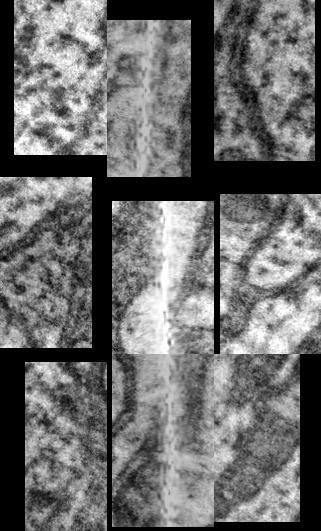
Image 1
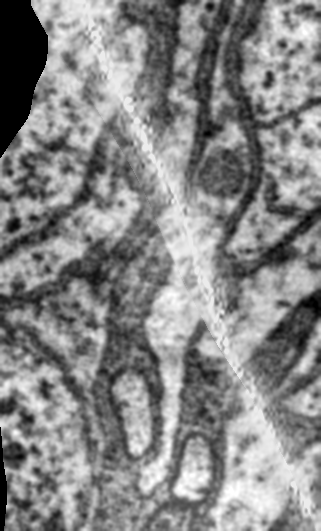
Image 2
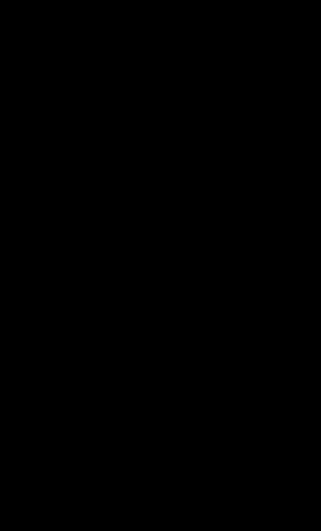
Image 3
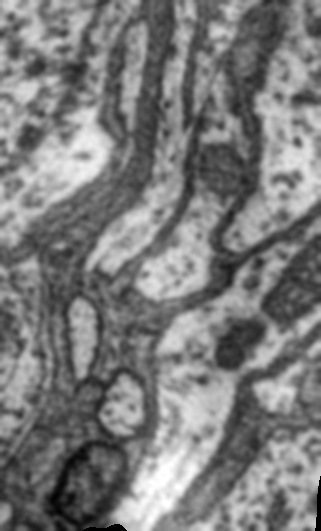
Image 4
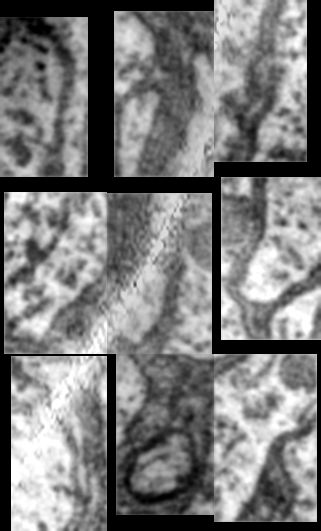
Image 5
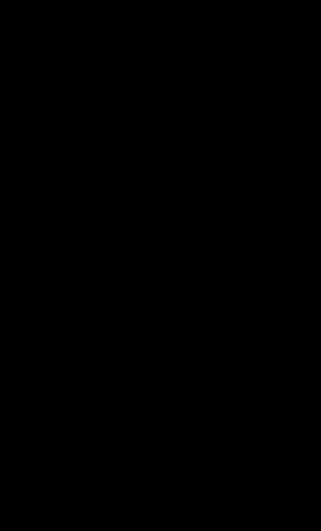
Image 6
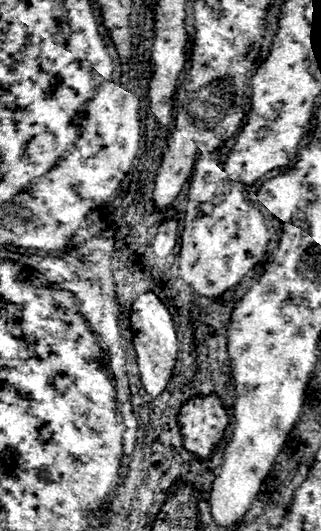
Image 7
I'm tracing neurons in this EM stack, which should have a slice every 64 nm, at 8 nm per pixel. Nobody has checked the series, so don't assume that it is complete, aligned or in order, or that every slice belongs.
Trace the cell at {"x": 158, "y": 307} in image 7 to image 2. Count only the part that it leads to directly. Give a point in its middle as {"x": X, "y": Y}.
{"x": 130, "y": 393}

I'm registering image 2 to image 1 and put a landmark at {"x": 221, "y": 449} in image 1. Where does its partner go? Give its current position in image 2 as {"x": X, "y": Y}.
{"x": 267, "y": 503}

